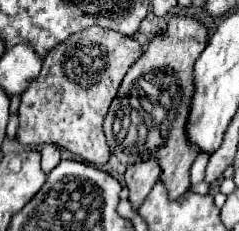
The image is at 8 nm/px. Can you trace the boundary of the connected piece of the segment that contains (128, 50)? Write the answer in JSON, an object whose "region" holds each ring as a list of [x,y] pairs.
{"region":[[[90,27],[54,47],[42,61],[38,79],[22,95],[18,141],[38,147],[52,143],[90,165],[104,165],[110,159],[110,149],[102,131],[102,119],[124,75],[140,55],[142,47],[136,39],[104,27]]]}

